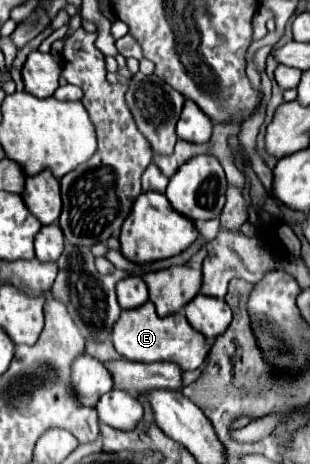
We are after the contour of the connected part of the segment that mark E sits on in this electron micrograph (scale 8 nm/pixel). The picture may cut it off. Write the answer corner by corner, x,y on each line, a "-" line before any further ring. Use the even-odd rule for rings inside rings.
153,302
121,312
117,324
113,326
113,344
115,344
115,350
127,360
133,360
133,362
165,360
165,362
177,364
181,370
197,370
205,362
211,350
205,336
197,332
181,312
159,318

